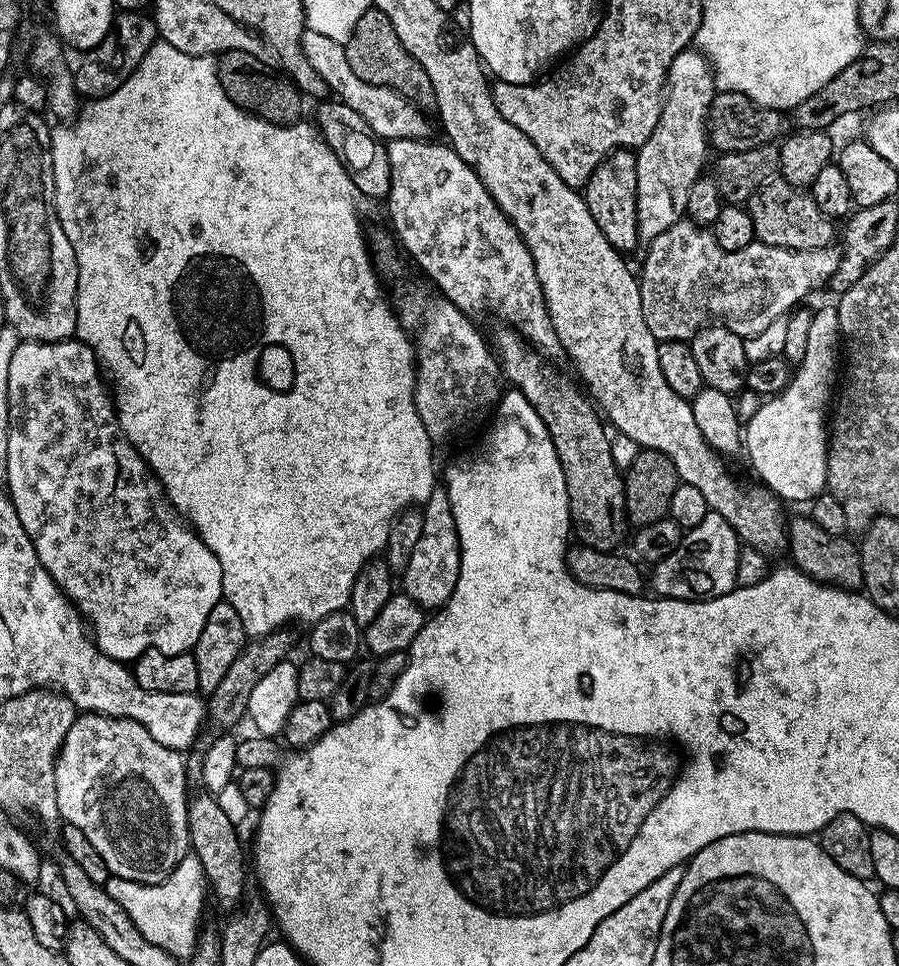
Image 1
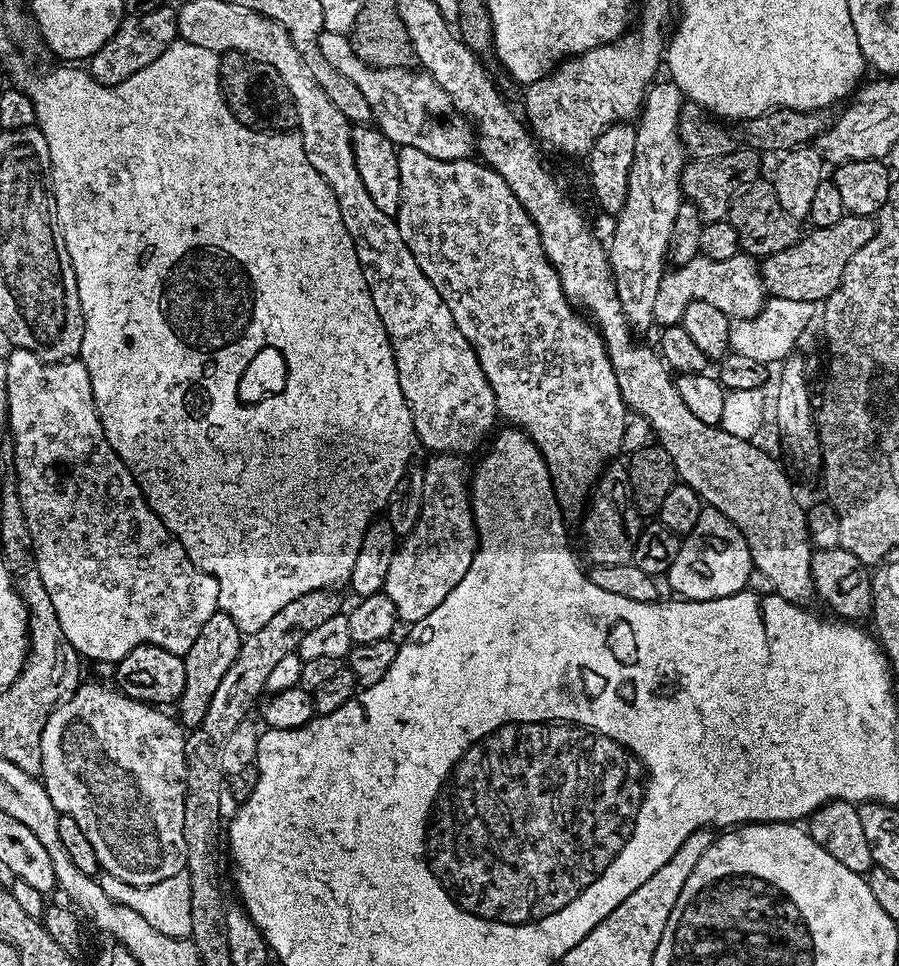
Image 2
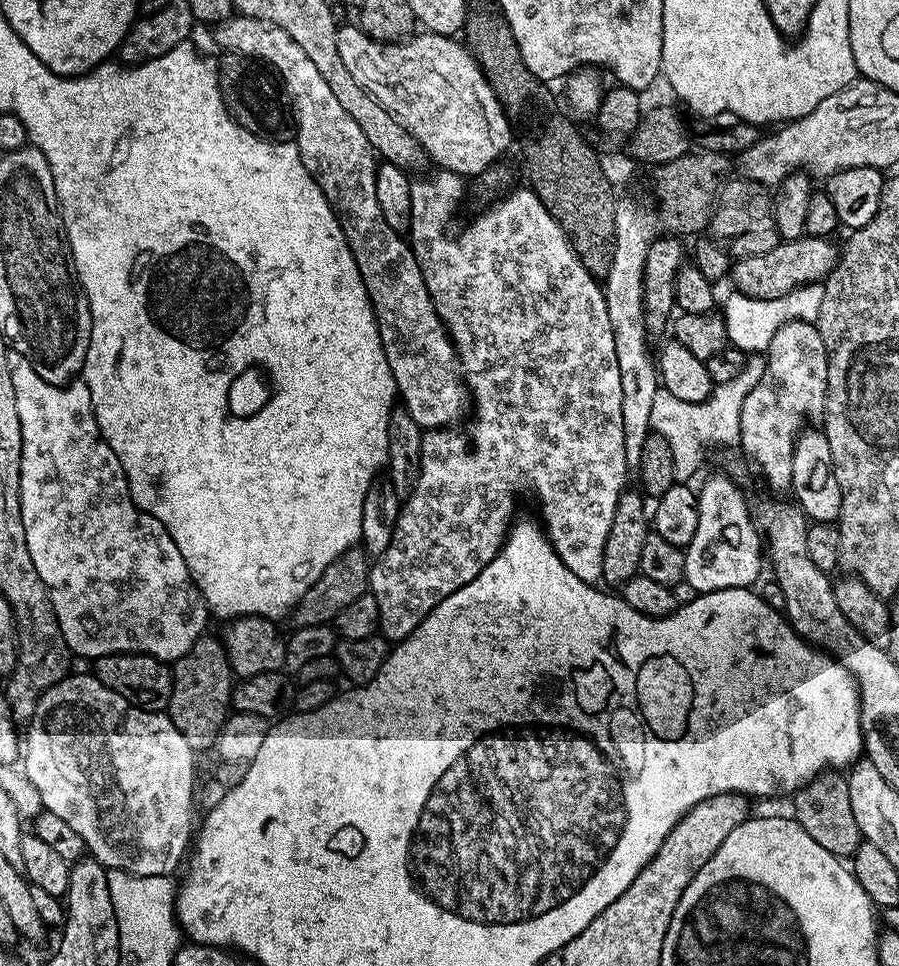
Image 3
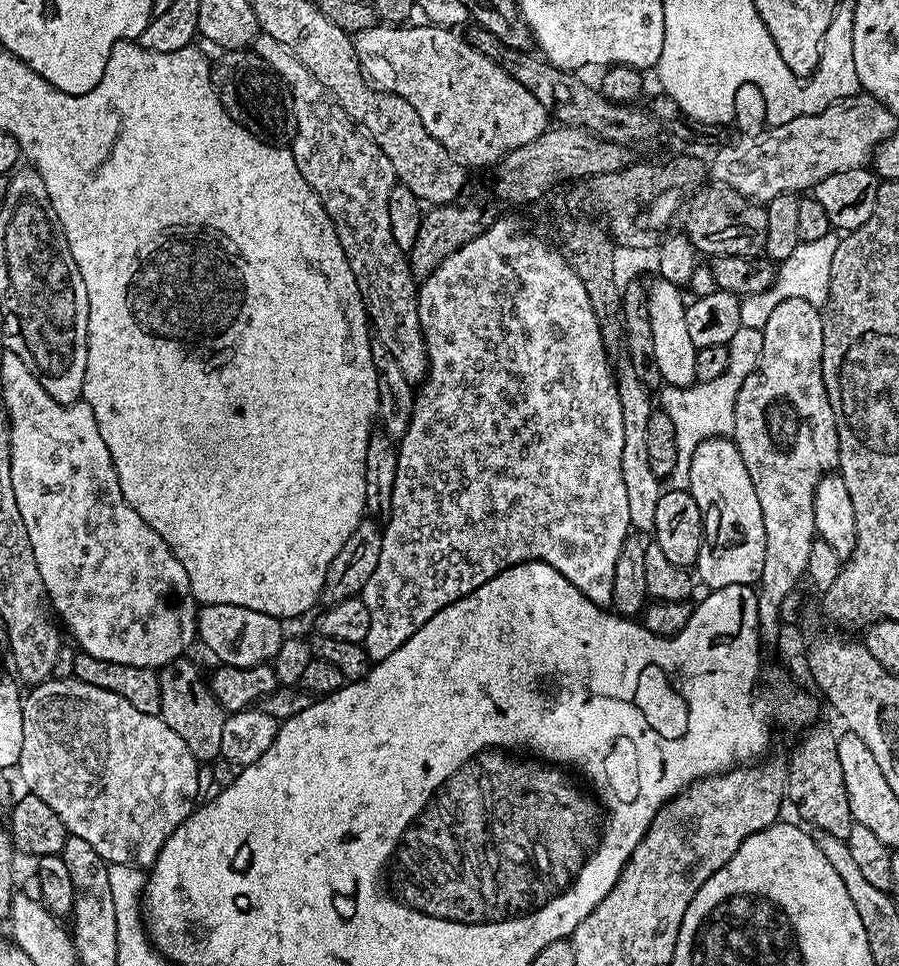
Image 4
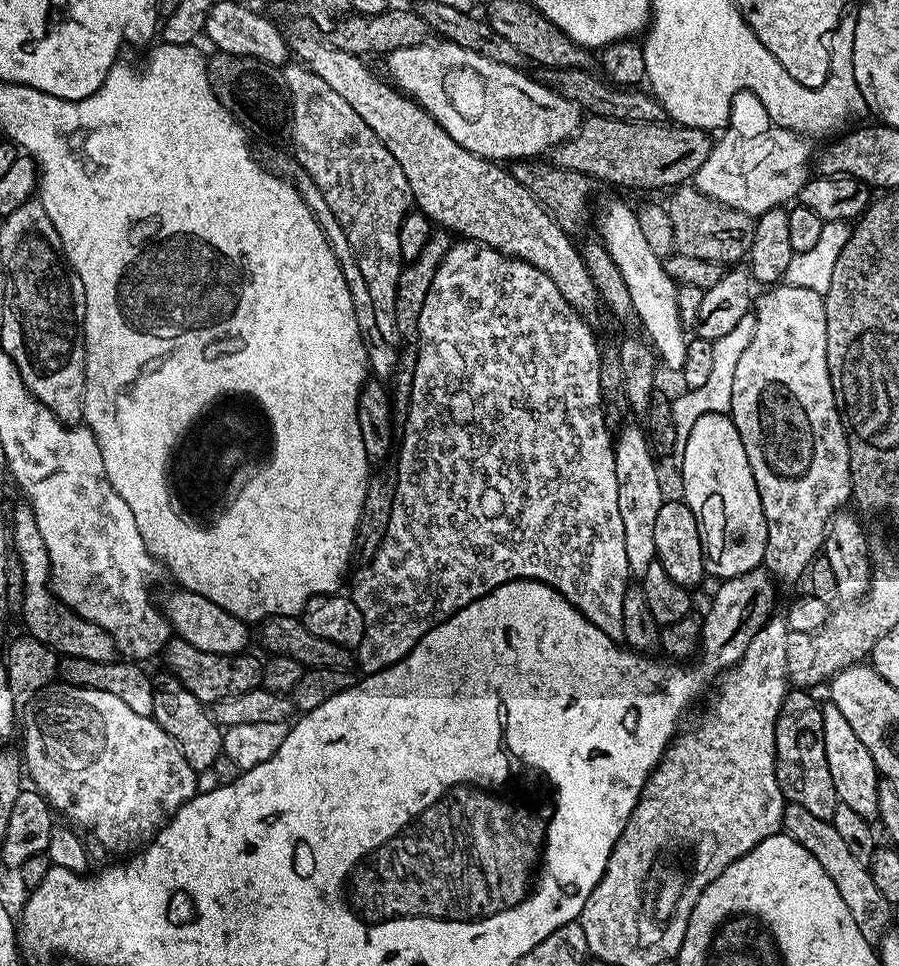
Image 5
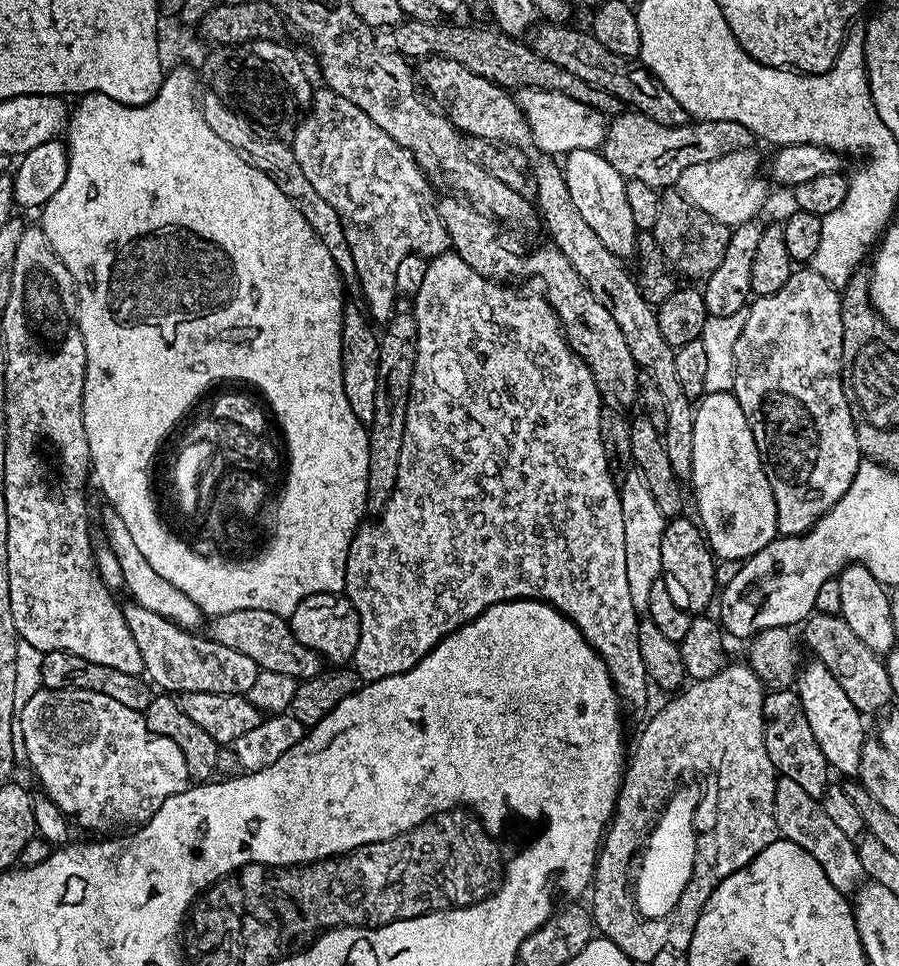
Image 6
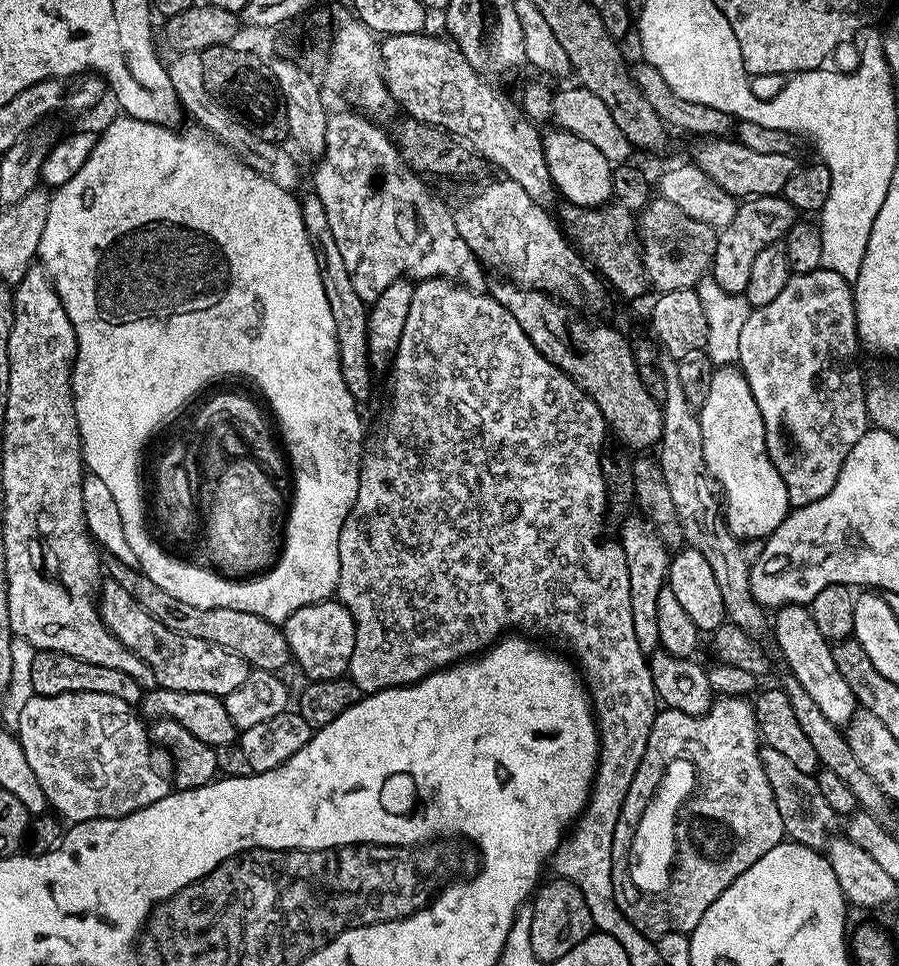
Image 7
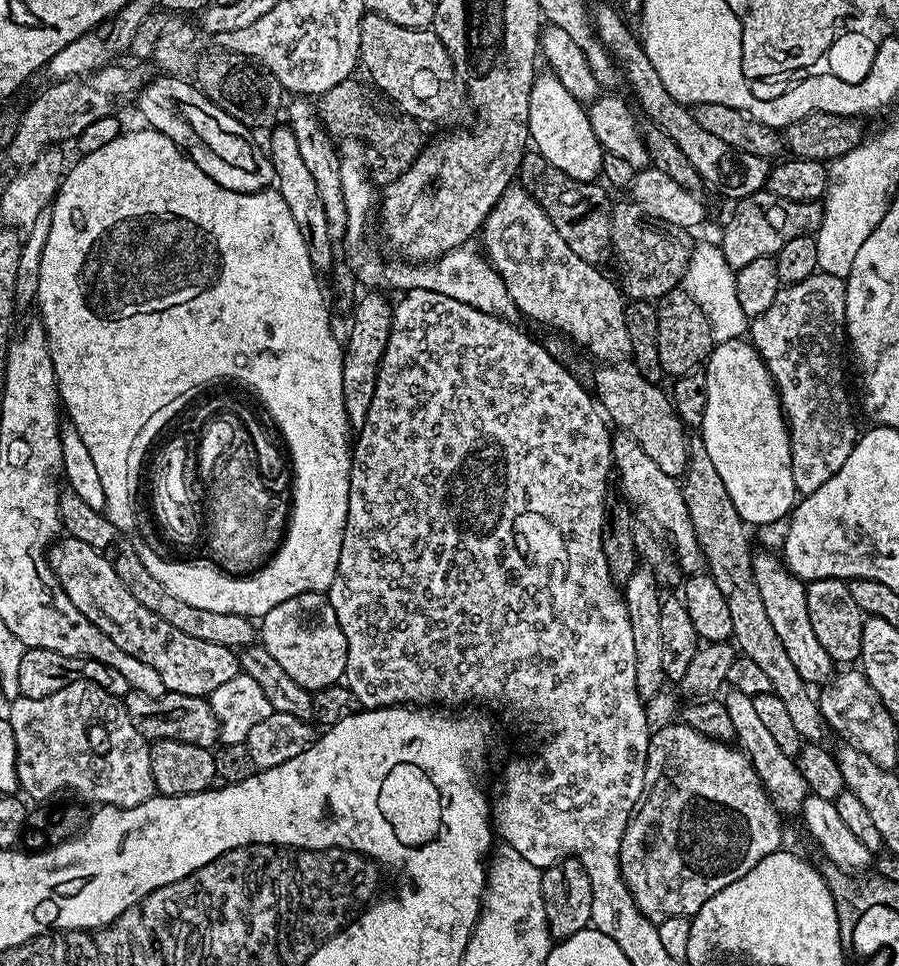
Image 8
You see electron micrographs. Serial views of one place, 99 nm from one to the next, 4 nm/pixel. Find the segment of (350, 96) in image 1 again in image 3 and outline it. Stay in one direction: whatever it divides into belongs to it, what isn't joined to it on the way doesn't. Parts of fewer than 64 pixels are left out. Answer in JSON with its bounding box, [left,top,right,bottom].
[336,23,514,178]

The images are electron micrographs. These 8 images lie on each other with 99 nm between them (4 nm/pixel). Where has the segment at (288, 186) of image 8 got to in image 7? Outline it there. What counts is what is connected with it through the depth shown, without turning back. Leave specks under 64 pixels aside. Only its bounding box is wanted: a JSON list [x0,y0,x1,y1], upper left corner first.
[299,194,374,402]

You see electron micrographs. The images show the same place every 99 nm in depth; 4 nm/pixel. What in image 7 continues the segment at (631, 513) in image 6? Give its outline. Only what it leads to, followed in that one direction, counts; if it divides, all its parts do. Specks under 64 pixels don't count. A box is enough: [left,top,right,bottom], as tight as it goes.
[619,514,670,654]

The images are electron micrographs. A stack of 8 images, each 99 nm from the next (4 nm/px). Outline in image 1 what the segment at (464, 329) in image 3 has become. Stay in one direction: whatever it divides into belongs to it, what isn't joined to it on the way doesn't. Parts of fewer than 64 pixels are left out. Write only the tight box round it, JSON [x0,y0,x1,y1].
[386,138,558,610]

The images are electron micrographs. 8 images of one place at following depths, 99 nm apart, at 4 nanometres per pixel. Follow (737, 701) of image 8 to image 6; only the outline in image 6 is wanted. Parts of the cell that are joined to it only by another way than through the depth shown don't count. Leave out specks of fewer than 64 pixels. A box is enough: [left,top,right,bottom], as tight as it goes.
[774,776,865,894]

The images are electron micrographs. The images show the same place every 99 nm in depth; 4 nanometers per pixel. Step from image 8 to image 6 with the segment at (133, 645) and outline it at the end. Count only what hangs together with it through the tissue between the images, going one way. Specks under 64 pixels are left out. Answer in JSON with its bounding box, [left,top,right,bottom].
[123,602,261,696]

